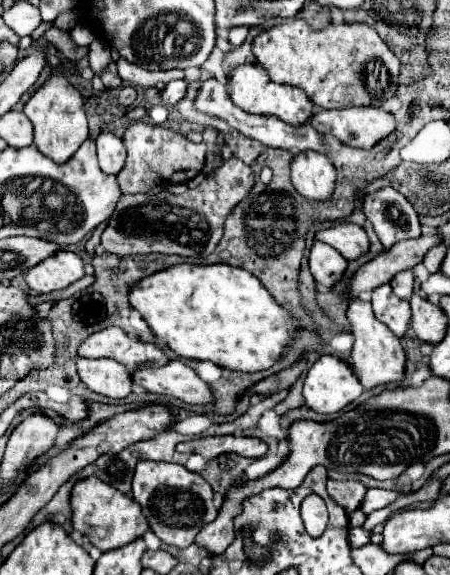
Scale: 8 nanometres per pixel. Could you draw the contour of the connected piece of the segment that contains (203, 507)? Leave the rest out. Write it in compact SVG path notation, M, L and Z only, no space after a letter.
M149 459L137 463L133 475L133 497L141 505L151 531L163 543L175 547L189 547L203 525L217 517L211 485L199 473L193 473L179 463Z

